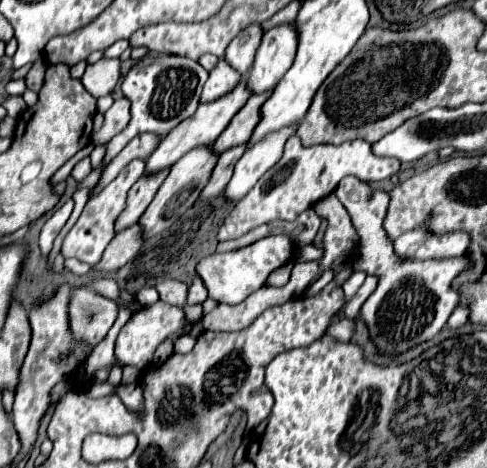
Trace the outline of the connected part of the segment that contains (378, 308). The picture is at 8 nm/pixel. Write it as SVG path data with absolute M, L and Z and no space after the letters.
M345 177L341 179L341 183L335 189L337 199L345 205L351 223L361 239L361 247L357 251L355 257L355 267L361 267L361 271L365 271L367 275L377 275L377 289L373 291L373 295L369 295L369 299L363 303L361 307L361 317L365 319L371 339L375 341L377 349L381 353L401 353L407 351L411 347L415 347L421 341L427 341L431 337L435 337L445 325L449 315L453 313L453 309L459 303L459 291L453 287L453 281L469 269L469 259L467 255L461 257L449 257L449 259L425 259L425 261L413 261L413 259L401 259L397 257L397 253L393 251L393 241L387 237L385 229L383 229L383 219L385 219L385 211L389 207L389 193L381 191L381 189L371 189L367 183L359 181L357 177Z

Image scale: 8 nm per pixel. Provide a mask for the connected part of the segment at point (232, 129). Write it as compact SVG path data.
M269 91L265 95L253 95L245 103L245 107L231 119L227 129L213 143L217 153L223 153L225 149L235 147L235 145L251 139L253 127L257 127L257 119L261 119L261 103L265 103L265 99L269 99Z

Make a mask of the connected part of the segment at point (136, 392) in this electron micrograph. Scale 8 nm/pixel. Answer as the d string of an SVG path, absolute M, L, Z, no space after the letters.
M131 383L131 385L119 385L117 387L117 395L121 397L121 401L125 403L125 407L129 407L129 411L143 415L143 389L139 383Z

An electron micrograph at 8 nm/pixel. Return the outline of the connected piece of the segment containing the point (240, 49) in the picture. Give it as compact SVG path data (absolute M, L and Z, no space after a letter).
M251 23L249 27L245 27L245 31L241 31L241 35L237 35L229 47L227 47L227 55L225 59L231 63L233 69L237 69L241 75L245 75L249 71L249 67L253 67L253 59L257 53L257 47L261 43L263 31L261 31L261 23Z

